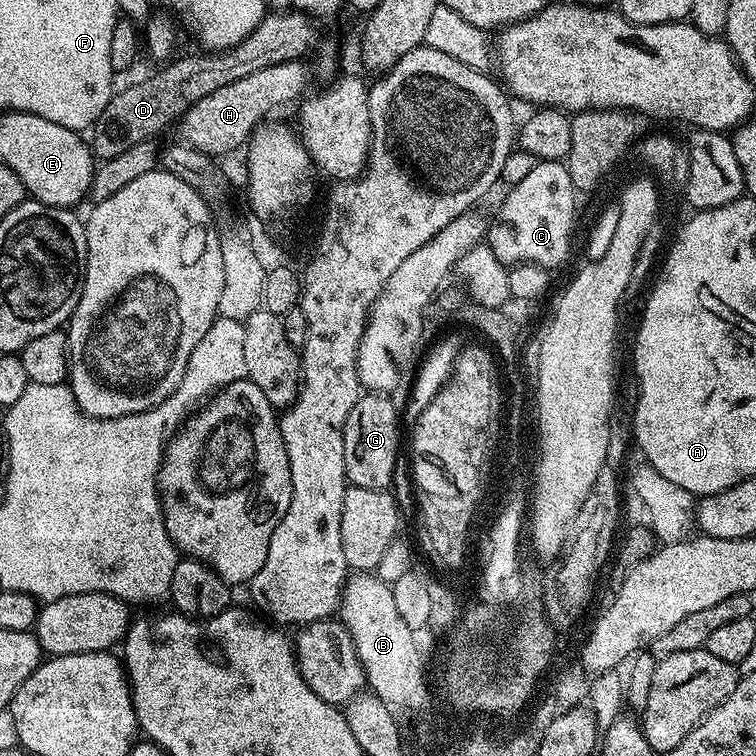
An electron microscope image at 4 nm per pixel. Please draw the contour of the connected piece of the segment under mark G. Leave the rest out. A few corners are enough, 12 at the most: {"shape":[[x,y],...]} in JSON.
{"shape":[[361,394],[344,427],[346,478],[388,490],[401,413],[388,394]]}

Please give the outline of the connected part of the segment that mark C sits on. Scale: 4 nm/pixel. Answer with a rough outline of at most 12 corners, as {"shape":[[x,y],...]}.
{"shape":[[565,165],[507,192],[486,244],[505,266],[558,267],[578,217]]}

